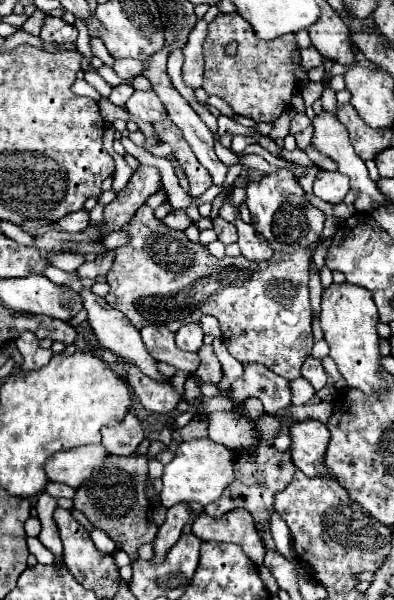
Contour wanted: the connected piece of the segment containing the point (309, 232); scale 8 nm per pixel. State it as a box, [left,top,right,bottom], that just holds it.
[246,170,326,252]

